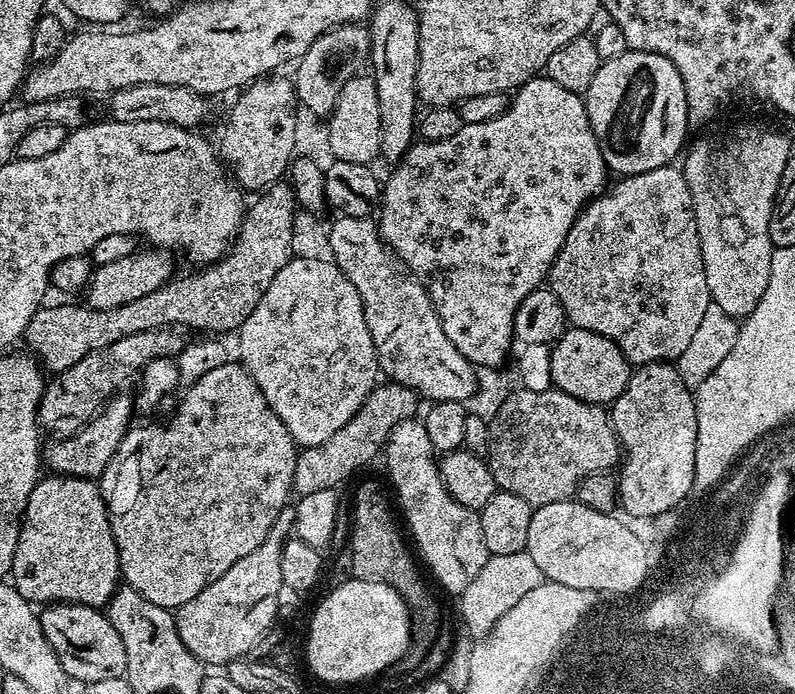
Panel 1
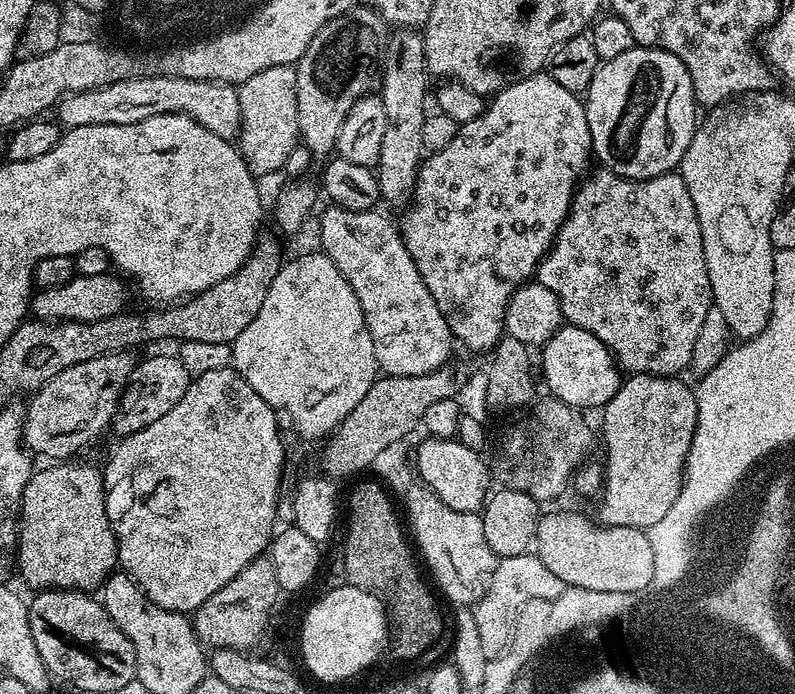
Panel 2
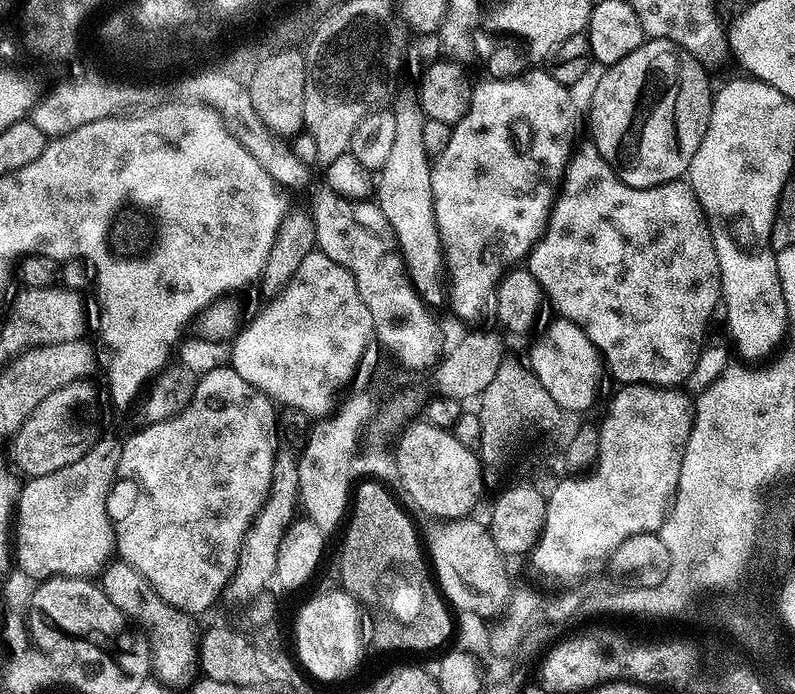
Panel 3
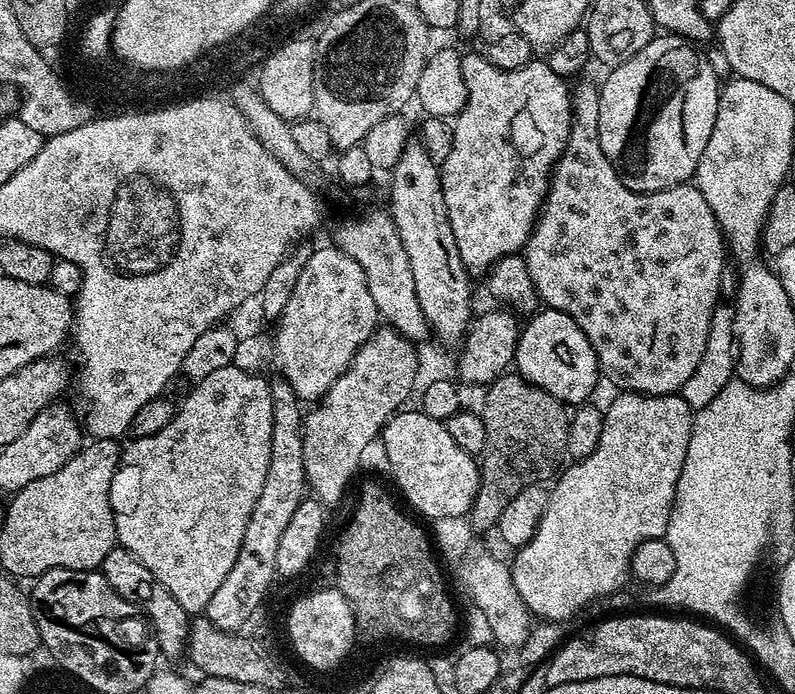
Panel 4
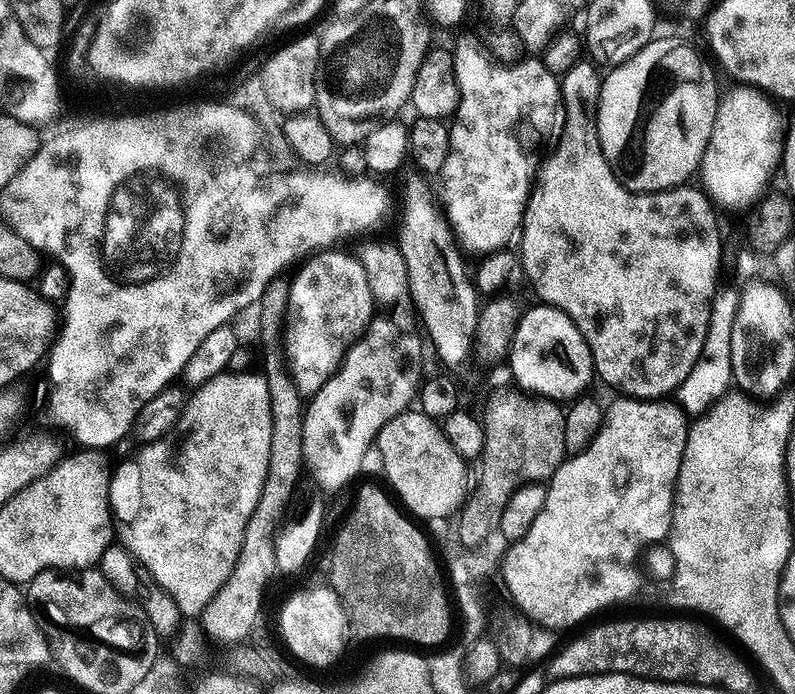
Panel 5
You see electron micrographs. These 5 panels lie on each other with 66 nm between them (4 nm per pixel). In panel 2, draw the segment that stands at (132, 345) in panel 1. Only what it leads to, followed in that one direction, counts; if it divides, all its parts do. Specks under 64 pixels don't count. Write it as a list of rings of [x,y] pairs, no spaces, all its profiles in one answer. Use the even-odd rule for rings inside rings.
[[[113,350],[98,358],[90,358],[86,362],[78,362],[62,374],[54,374],[42,387],[31,393],[29,404],[24,414],[24,447],[37,457],[45,456],[48,462],[64,462],[75,452],[80,452],[91,440],[109,431],[112,419],[119,406],[120,396],[127,387],[134,367],[133,353],[128,350]]]

